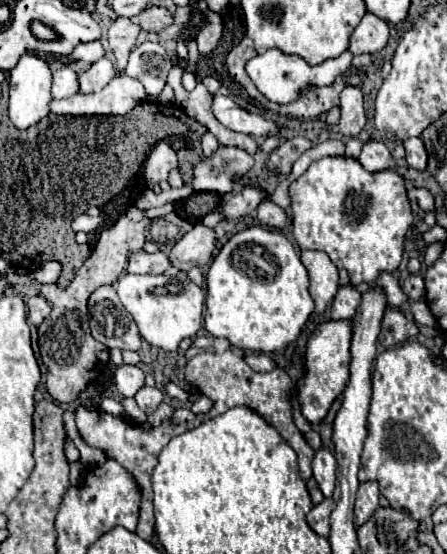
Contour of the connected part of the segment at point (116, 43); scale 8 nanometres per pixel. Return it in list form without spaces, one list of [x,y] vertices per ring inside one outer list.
[[[119,16],[111,28],[109,28],[109,46],[115,54],[115,60],[117,60],[117,70],[125,70],[127,66],[127,58],[129,58],[129,52],[131,48],[135,46],[135,40],[139,36],[139,26],[135,26],[129,18],[125,16]]]

